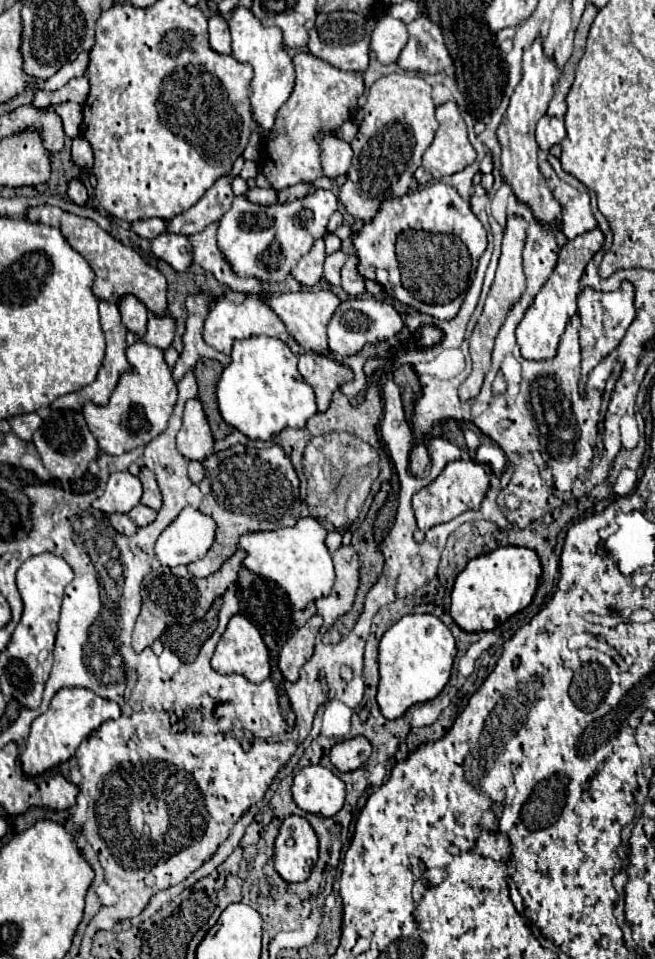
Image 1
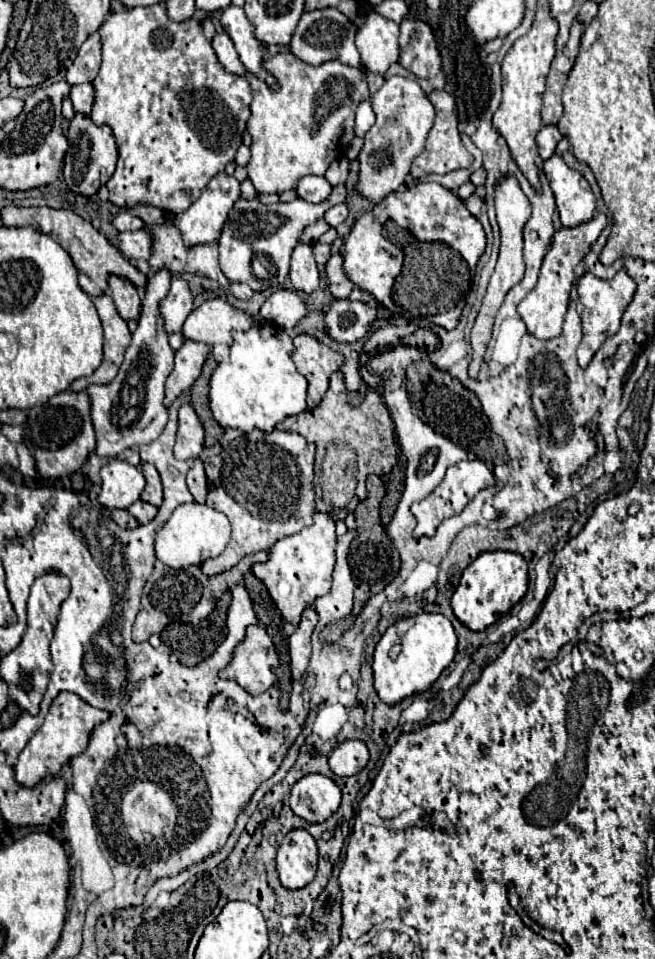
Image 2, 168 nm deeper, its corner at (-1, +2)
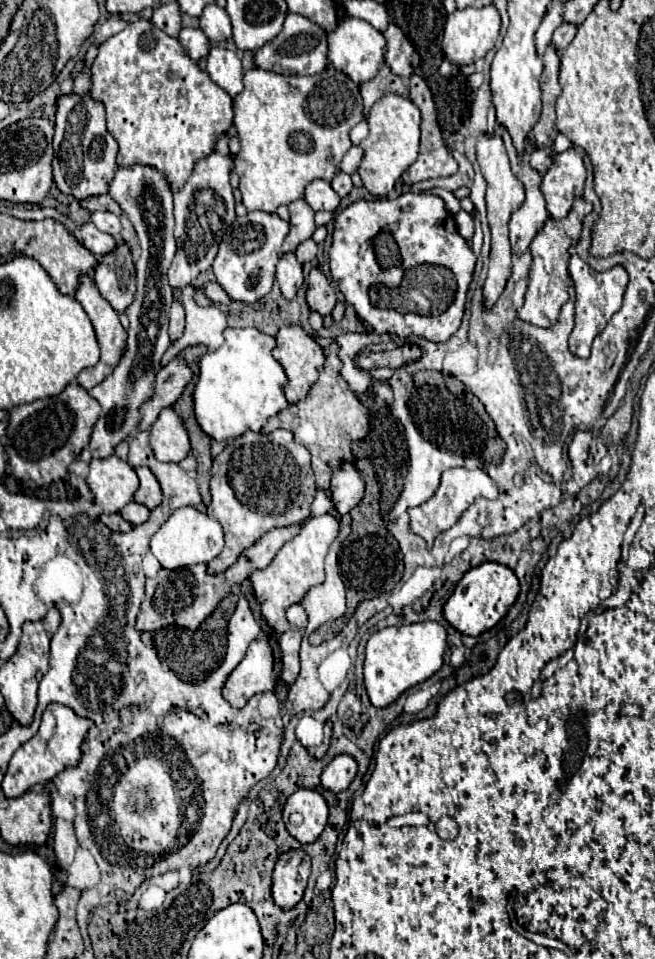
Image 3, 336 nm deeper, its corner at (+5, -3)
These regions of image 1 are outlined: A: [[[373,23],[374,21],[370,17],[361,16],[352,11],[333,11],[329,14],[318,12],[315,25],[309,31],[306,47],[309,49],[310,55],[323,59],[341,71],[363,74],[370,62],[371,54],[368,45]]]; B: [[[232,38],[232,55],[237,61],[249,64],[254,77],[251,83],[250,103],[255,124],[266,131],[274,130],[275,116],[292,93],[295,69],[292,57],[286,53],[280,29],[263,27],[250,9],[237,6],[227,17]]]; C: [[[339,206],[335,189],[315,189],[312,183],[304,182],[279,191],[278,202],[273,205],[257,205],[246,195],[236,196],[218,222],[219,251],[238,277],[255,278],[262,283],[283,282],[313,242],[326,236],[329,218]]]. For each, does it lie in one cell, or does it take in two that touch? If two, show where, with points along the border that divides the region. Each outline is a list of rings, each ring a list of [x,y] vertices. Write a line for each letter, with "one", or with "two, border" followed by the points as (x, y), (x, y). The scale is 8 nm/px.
A: one
B: one
C: two, border (316, 190), (302, 198), (289, 202), (277, 202)

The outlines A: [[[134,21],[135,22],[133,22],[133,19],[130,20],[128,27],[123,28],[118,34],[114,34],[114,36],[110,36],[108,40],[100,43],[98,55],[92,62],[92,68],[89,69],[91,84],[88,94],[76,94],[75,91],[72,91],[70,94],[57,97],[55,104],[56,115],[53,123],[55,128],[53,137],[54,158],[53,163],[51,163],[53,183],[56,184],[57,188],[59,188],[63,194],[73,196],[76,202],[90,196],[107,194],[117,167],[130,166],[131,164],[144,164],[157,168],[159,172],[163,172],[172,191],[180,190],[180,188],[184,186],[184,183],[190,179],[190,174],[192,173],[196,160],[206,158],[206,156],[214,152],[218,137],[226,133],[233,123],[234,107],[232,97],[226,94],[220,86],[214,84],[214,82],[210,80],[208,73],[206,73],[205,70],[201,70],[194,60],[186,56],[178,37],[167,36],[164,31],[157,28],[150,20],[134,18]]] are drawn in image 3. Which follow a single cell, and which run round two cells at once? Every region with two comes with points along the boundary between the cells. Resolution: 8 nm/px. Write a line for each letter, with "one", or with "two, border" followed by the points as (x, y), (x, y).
A: two, border (89, 93), (104, 106), (106, 129), (118, 144), (116, 155), (116, 163), (118, 165)

